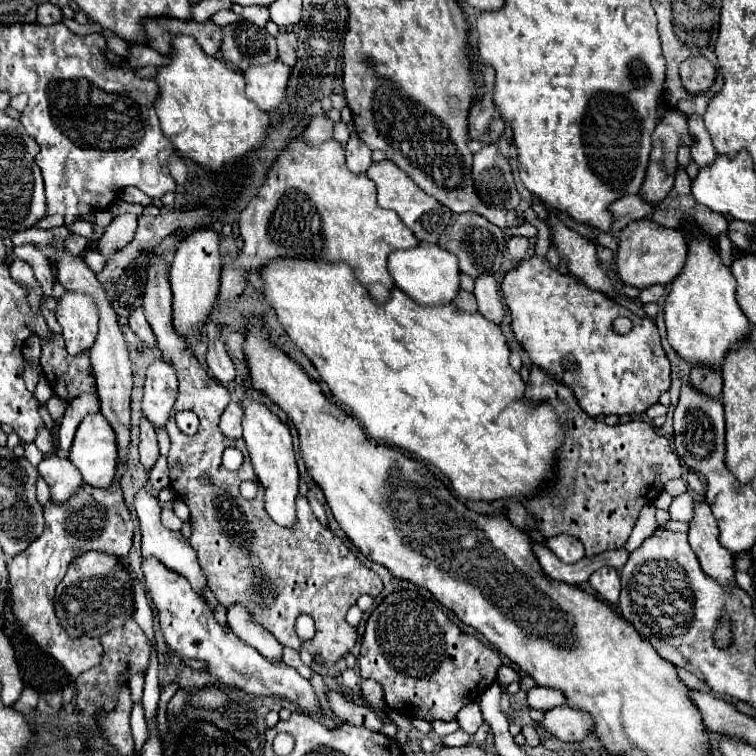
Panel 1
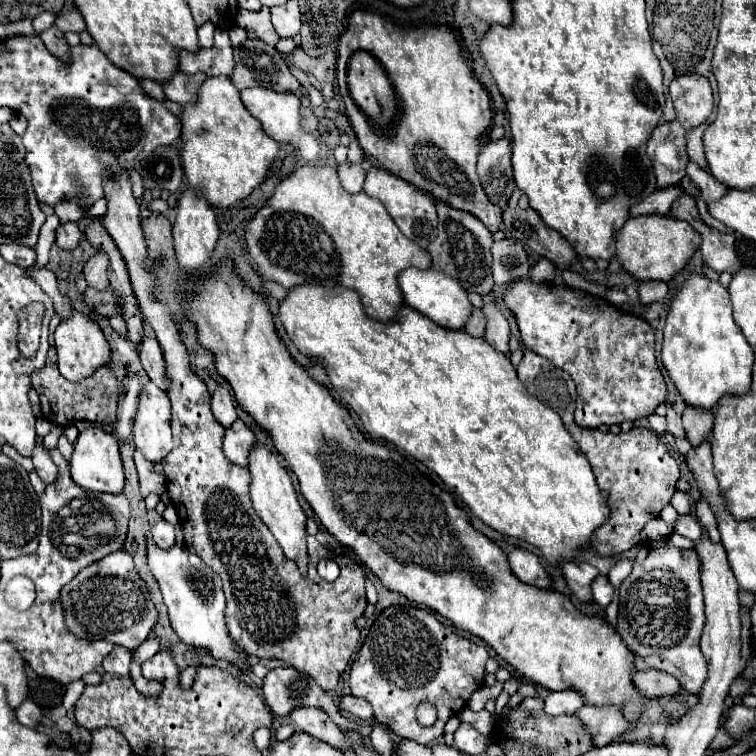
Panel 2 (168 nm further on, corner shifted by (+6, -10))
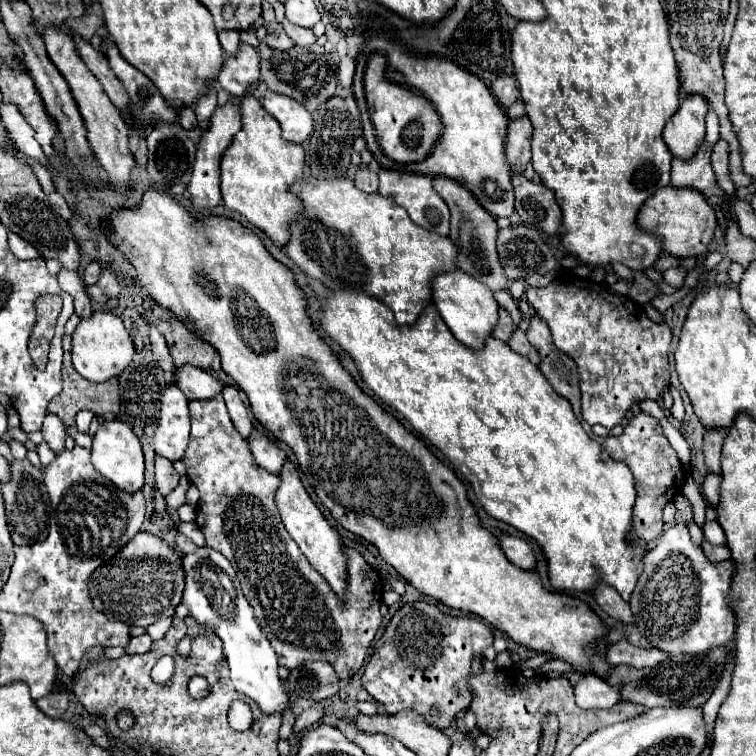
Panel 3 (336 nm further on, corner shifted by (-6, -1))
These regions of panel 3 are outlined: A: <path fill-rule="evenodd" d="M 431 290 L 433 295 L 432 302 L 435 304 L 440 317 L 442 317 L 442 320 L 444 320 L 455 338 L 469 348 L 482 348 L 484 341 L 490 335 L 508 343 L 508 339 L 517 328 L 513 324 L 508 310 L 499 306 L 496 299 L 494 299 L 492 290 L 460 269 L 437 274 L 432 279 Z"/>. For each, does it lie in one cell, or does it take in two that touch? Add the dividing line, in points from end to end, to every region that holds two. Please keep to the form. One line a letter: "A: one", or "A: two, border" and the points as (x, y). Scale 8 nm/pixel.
A: two, border (499, 306), (496, 323), (492, 328), (491, 334)

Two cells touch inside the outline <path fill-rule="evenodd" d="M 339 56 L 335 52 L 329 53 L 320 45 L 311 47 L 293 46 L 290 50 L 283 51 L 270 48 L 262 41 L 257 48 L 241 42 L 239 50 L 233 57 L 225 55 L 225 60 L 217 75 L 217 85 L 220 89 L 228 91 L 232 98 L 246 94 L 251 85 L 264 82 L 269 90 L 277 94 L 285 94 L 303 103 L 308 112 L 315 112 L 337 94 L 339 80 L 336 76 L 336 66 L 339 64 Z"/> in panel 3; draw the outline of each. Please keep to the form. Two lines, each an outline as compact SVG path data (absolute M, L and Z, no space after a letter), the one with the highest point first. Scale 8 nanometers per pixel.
M265 41L257 47L260 57L260 80L277 94L285 94L303 103L308 112L315 112L337 94L339 80L336 76L336 66L339 64L339 56L335 52L329 53L320 45L311 47L293 46L290 50L283 51L270 48Z
M241 42L233 57L225 55L217 75L217 85L228 91L232 98L243 96L251 85L261 82L259 64L257 48Z

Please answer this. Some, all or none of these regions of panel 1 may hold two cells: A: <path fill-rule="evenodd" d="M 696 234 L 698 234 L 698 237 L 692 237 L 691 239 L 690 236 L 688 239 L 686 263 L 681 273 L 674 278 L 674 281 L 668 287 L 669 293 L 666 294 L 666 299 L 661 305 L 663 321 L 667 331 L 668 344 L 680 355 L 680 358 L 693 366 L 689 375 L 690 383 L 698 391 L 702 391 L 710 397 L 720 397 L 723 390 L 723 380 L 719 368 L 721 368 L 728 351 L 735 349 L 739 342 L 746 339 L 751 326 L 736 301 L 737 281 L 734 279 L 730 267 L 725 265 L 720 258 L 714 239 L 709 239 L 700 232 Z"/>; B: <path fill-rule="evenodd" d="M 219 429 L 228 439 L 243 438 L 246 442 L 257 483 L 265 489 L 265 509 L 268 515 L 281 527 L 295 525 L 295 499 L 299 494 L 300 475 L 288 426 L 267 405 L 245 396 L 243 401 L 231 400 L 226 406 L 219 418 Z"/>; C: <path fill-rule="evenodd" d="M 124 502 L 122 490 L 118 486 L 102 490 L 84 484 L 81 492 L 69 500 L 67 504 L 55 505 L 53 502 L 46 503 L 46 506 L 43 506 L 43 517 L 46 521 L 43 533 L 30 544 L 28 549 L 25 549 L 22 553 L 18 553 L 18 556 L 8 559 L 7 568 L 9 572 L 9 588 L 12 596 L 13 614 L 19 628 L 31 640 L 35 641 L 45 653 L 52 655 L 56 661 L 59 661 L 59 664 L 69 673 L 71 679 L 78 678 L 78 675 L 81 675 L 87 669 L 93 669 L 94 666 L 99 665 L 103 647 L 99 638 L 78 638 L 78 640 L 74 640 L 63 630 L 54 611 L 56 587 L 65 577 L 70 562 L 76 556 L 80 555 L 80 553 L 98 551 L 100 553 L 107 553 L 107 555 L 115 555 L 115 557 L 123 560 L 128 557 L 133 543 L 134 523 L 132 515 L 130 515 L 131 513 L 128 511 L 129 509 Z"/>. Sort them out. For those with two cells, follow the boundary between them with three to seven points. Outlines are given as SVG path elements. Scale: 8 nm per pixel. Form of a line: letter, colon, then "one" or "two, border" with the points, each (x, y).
A: two, border (692, 365), (707, 364), (718, 368)
B: two, border (240, 402), (239, 405), (242, 410), (240, 419), (241, 437)
C: one

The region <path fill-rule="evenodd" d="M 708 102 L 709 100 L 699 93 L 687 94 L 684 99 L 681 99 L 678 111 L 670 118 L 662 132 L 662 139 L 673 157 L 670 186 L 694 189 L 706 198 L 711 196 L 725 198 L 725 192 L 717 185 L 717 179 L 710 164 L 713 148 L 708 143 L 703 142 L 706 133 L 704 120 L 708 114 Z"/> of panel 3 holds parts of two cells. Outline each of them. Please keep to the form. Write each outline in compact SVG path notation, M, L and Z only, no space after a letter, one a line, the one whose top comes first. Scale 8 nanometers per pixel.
M699 93L687 94L681 99L678 111L667 122L662 139L673 158L687 161L698 152L706 133L708 102Z
M702 144L698 152L687 161L673 158L671 162L671 184L673 188L694 189L702 196L725 198L725 192L717 185L717 179L710 164L713 148Z

